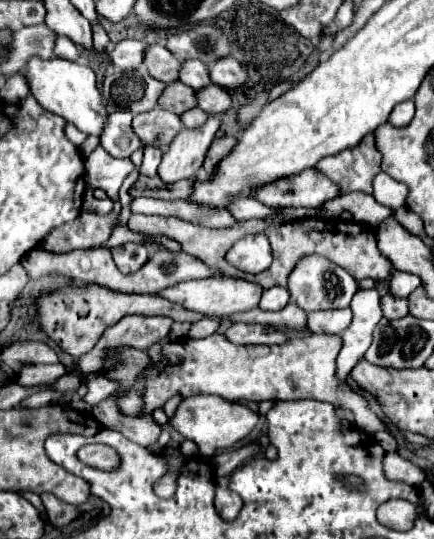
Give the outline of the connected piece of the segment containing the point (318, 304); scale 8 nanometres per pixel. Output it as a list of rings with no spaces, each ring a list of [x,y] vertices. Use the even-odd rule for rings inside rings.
[[[309,256],[303,258],[301,264],[293,270],[289,276],[289,294],[291,300],[301,306],[305,312],[313,310],[327,310],[327,308],[347,308],[353,294],[357,292],[357,280],[353,280],[341,266],[335,262],[321,258],[321,256]]]

